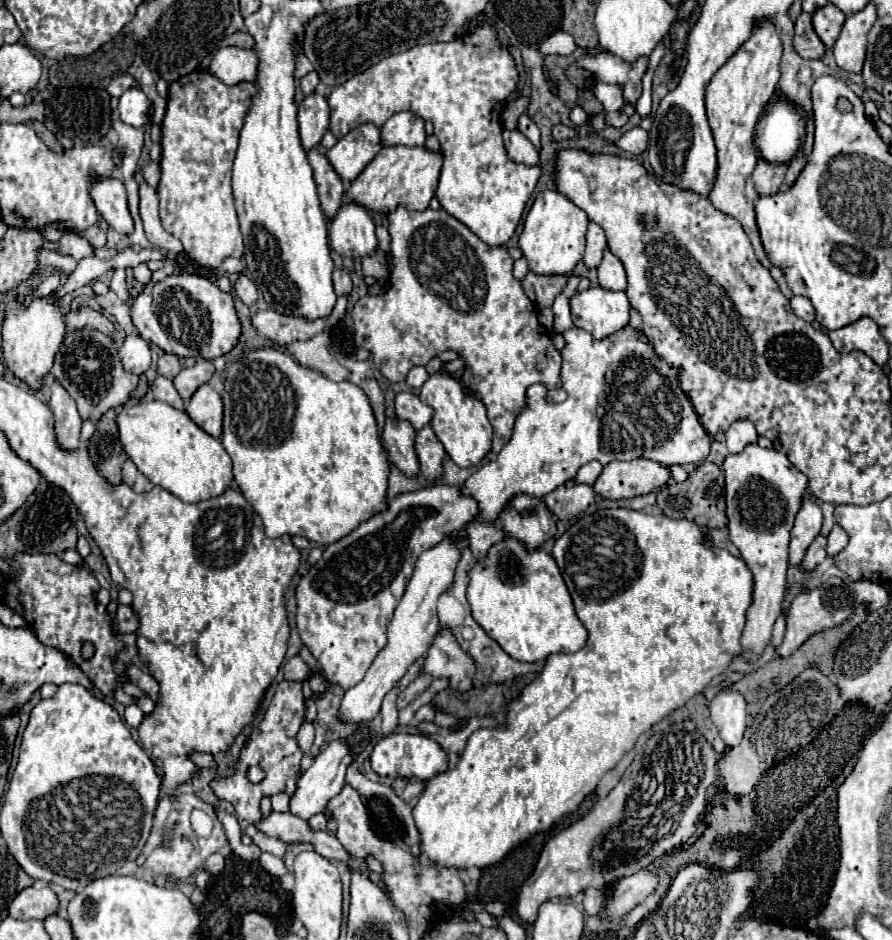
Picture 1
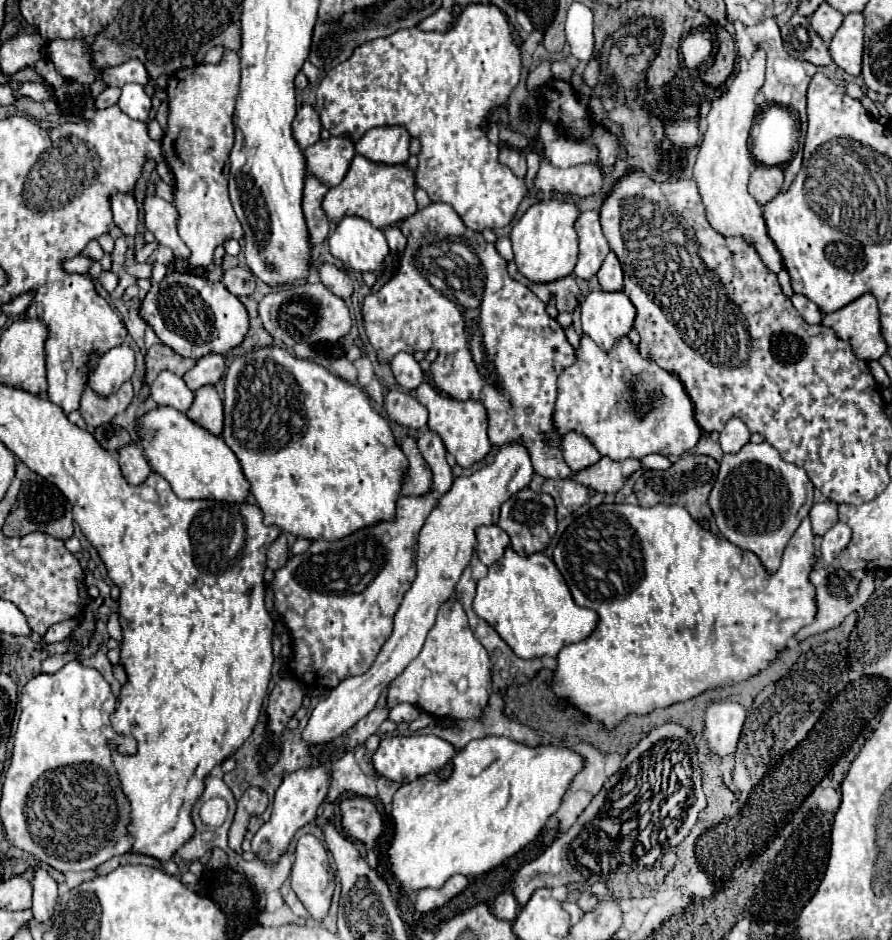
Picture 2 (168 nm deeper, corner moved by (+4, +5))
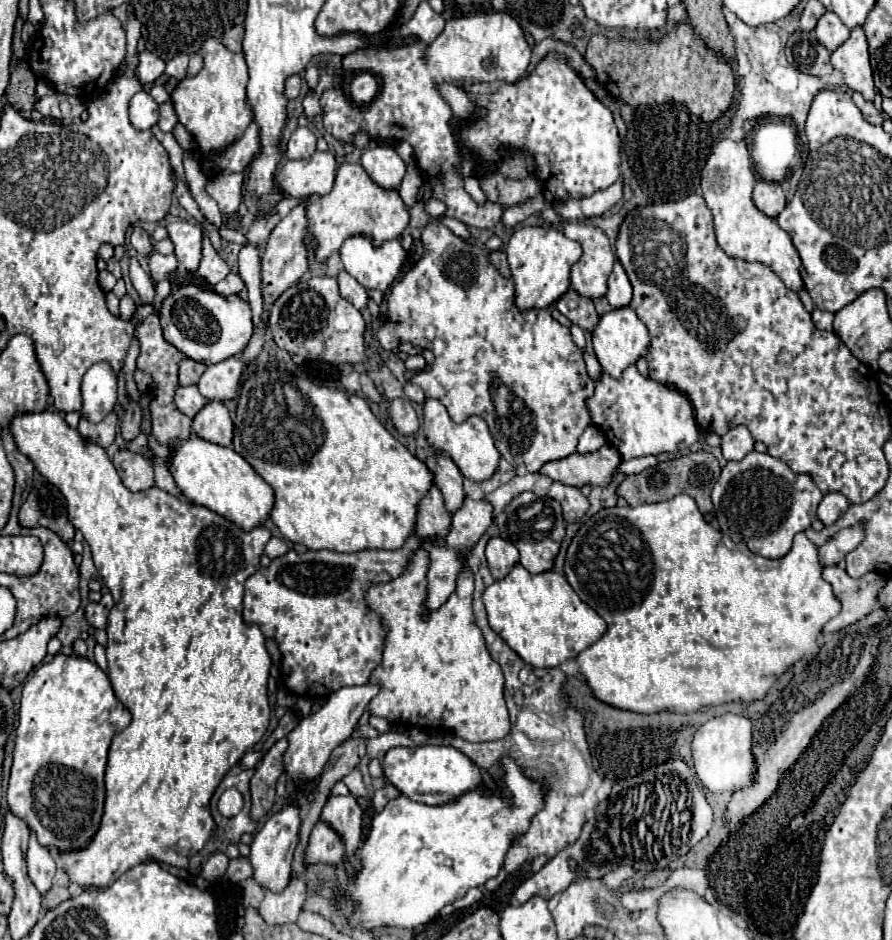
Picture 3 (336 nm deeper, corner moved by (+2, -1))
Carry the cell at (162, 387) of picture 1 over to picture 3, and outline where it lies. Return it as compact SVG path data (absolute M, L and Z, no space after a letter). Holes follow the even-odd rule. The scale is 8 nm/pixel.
M179 386L177 388L177 394L175 394L175 404L177 408L187 414L187 416L195 416L209 400L203 398L199 394L199 388L197 386Z

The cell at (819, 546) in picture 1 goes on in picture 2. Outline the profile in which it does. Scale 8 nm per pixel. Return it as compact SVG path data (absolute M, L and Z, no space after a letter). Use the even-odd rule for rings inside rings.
M819 502L809 512L813 534L823 536L833 524L837 524L837 504L835 502Z

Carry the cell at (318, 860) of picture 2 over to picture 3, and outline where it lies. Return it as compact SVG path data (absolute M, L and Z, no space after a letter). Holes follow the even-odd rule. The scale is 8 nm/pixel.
M317 822L307 846L307 862L327 862L327 864L339 864L345 856L345 846L339 834L327 826L325 822Z

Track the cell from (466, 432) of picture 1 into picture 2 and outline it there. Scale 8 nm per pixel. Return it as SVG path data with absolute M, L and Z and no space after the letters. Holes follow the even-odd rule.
M423 382L415 392L417 400L429 410L429 428L441 436L447 452L455 456L459 466L469 468L473 462L479 462L489 454L491 444L487 438L487 412L481 402L453 400L451 396L445 396L429 382Z

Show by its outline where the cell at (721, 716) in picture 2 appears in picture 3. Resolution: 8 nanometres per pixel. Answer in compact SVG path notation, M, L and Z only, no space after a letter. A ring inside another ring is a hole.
M723 714L705 722L693 738L693 762L697 778L715 794L735 794L755 782L755 756L751 754L753 724L739 714Z

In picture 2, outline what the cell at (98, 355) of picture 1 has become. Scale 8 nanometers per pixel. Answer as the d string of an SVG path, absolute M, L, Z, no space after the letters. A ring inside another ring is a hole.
M91 352L89 360L87 360L87 382L85 382L85 392L81 394L81 416L85 418L87 426L93 430L109 420L115 418L115 414L123 412L131 398L133 398L133 386L127 380L117 392L113 392L113 396L97 396L97 392L93 392L89 388L89 372L93 372L93 368L97 368L97 360L101 360L101 352Z

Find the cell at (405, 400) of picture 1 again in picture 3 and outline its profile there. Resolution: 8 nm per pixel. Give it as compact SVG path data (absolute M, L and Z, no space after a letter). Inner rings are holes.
M391 400L391 406L389 406L389 416L393 420L393 426L399 434L403 436L411 436L417 432L419 428L419 418L417 418L417 412L413 408L413 404L409 400Z

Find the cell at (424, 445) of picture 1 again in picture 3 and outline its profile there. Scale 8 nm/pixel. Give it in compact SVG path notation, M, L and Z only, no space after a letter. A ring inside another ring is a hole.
M435 452L433 456L429 456L425 464L435 474L435 484L443 492L447 512L453 514L455 510L459 510L463 506L463 500L465 500L461 470L443 452Z

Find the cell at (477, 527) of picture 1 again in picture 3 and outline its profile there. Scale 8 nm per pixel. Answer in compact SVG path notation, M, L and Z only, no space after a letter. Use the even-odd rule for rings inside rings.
M493 536L489 540L485 554L487 554L489 570L491 570L495 580L505 578L511 572L511 568L519 562L519 550L511 542L507 542L499 536Z

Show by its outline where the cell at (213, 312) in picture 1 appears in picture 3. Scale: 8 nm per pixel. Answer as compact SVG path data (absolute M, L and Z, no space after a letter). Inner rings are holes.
M193 284L181 286L177 292L169 294L163 300L159 316L165 340L181 350L187 358L203 362L207 366L243 352L253 334L249 302L241 300L239 296L221 296Z

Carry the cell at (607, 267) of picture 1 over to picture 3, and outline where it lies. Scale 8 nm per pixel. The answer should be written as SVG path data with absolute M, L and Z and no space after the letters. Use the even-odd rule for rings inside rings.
M615 262L615 268L609 276L609 292L607 292L607 300L611 304L611 308L615 310L615 306L629 306L633 296L631 290L631 282L623 270L623 266L619 262Z

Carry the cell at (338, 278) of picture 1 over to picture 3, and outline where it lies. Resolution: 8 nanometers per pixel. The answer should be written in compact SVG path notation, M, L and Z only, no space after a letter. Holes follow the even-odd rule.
M345 270L339 274L339 290L345 300L349 300L357 310L367 308L369 304L369 292L365 286L361 286L353 276L349 276Z

